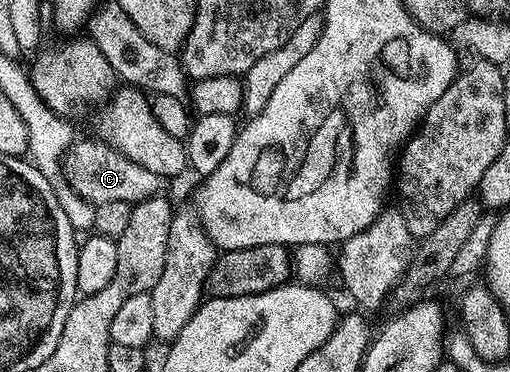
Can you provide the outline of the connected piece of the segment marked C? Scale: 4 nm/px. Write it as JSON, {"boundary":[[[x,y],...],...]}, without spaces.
{"boundary":[[[101,138],[83,141],[80,139],[73,143],[62,159],[62,174],[72,190],[94,206],[112,201],[122,201],[134,206],[145,199],[158,197],[164,191],[164,186],[167,186],[165,178],[148,171],[141,164],[136,164]]]}

